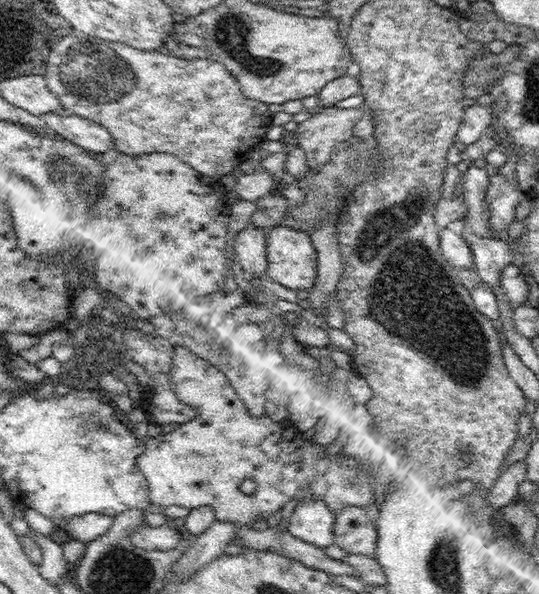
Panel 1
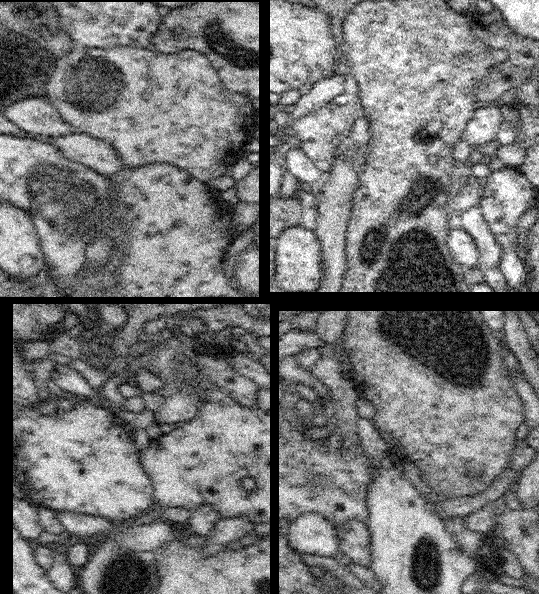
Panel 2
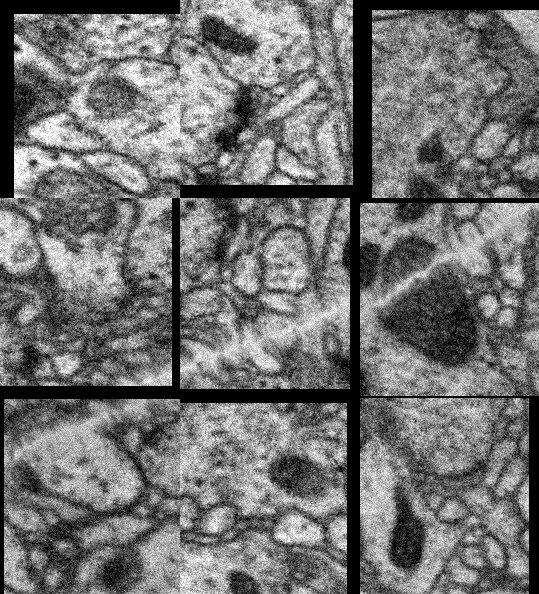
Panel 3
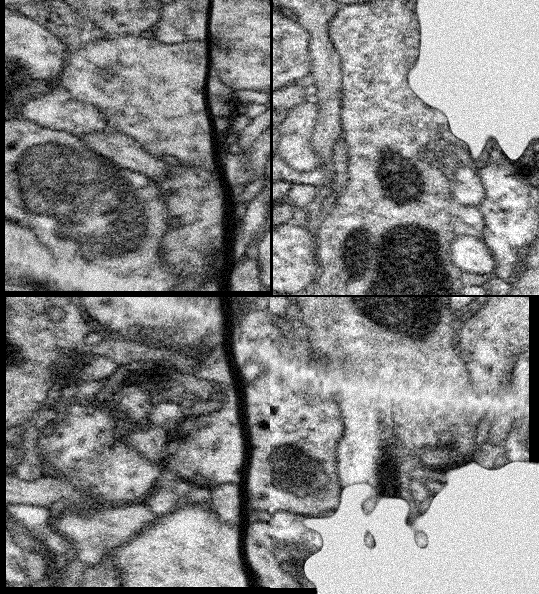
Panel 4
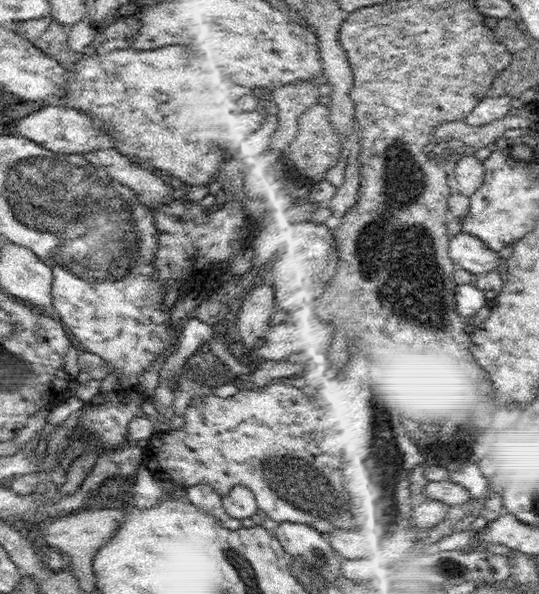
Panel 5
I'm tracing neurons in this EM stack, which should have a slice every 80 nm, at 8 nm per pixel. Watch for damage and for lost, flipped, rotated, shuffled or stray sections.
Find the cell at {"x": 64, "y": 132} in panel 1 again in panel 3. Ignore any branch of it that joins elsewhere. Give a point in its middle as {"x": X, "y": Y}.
{"x": 124, "y": 171}

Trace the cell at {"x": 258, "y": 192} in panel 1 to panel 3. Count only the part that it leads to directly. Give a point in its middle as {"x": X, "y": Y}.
{"x": 260, "y": 165}

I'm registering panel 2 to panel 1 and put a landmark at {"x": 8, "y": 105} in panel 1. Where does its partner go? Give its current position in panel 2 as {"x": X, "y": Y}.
{"x": 9, "y": 125}

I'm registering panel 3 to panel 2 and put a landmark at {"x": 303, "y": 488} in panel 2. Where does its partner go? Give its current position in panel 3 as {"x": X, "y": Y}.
{"x": 286, "y": 478}

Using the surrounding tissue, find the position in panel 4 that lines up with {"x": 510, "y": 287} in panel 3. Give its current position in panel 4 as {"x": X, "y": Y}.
{"x": 504, "y": 280}

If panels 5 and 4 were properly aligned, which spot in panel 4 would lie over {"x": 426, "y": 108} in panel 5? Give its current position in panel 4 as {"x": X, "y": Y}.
{"x": 407, "y": 108}

